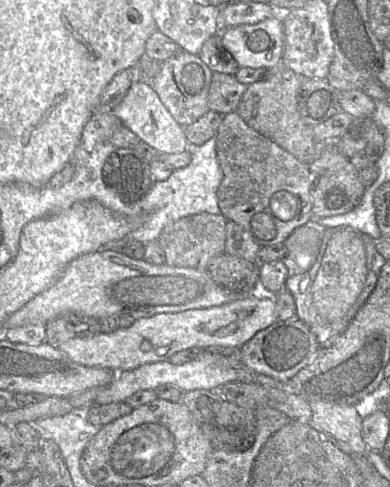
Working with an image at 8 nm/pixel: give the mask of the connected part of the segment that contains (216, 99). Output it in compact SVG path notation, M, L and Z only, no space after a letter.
M214 72L208 93L209 111L222 115L234 112L247 88L235 75Z

